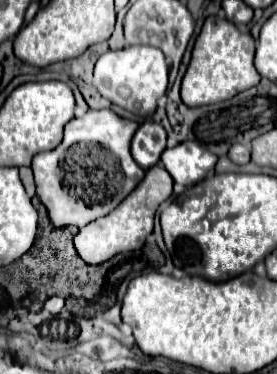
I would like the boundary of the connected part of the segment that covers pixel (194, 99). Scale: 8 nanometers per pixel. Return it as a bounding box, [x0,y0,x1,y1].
[181,16,261,106]

